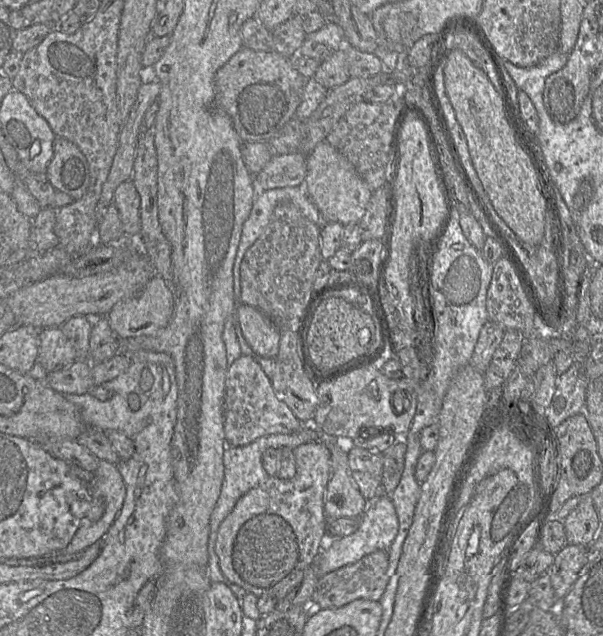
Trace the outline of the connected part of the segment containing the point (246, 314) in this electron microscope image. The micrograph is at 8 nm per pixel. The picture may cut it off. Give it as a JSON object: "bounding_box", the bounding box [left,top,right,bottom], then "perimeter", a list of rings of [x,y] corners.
{"bounding_box":[236,304,281,359],"perimeter":[[[246,304],[237,306],[236,317],[251,349],[264,358],[275,359],[281,332],[274,323],[260,310]]]}

